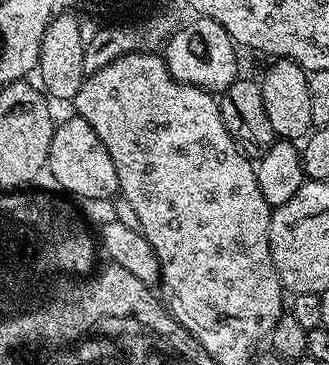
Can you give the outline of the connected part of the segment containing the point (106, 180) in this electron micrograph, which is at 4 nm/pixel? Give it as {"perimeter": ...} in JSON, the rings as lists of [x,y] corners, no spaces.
{"perimeter":[[[70,115],[62,125],[60,122],[54,128],[47,173],[48,176],[53,176],[58,190],[69,195],[74,193],[77,197],[86,197],[89,201],[108,202],[119,193],[119,175],[115,175],[115,163],[111,163],[111,155],[107,155],[103,139],[95,135],[95,127],[91,127],[87,119],[76,115]]]}

